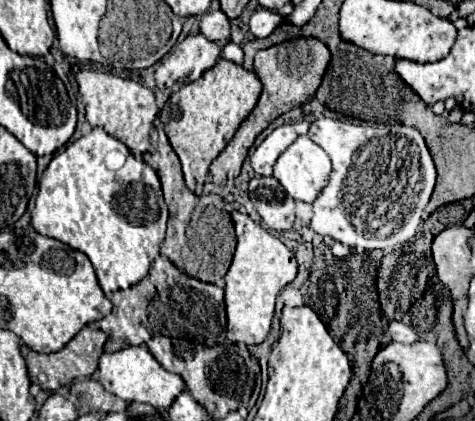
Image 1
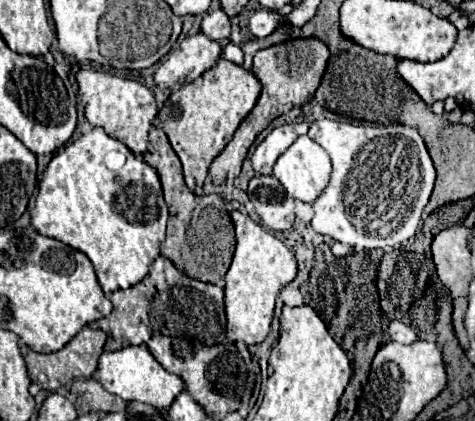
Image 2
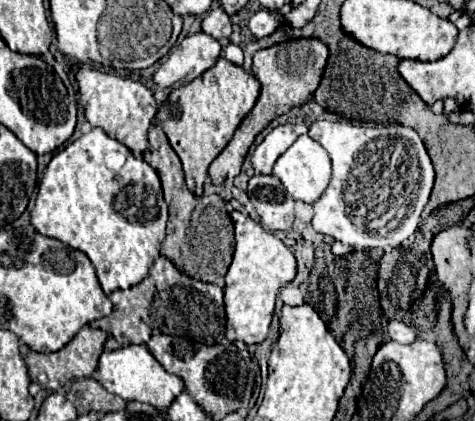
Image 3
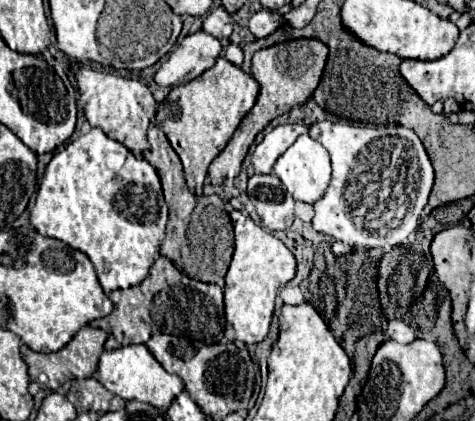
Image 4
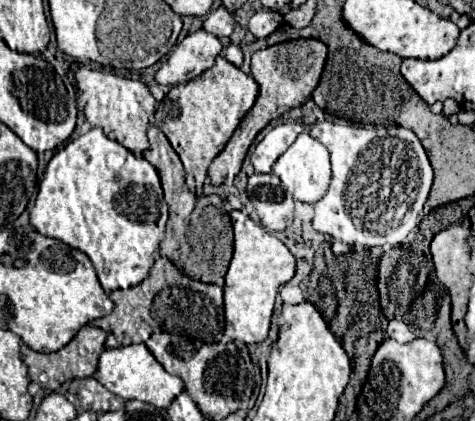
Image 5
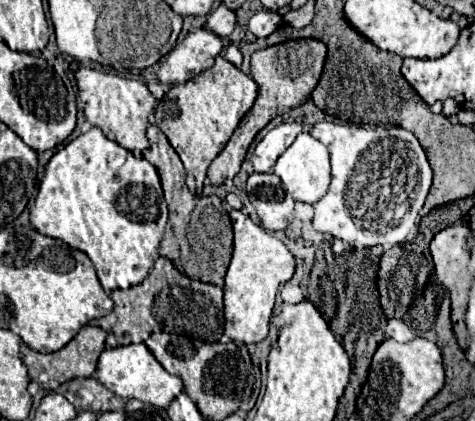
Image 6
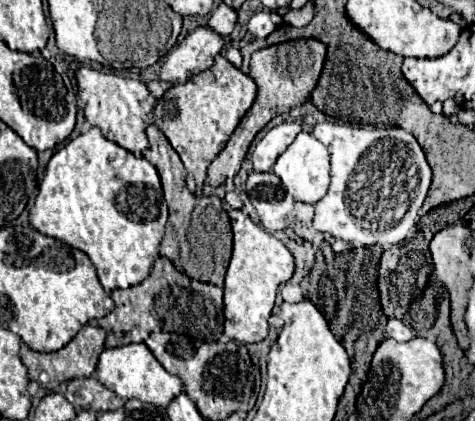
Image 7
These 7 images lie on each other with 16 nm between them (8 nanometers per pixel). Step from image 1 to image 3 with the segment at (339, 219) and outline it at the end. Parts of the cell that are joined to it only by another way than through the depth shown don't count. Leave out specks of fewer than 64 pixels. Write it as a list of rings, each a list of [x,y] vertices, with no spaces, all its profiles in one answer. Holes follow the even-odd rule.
[[[318,120],[310,126],[308,136],[332,158],[330,184],[312,204],[316,212],[312,226],[316,232],[332,236],[354,250],[392,250],[416,234],[436,172],[414,128]]]

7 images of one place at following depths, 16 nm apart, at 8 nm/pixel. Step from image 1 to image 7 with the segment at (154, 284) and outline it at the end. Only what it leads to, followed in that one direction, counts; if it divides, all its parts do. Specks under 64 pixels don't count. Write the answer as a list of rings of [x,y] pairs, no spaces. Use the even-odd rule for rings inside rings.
[[[162,256],[154,262],[152,272],[144,282],[128,290],[114,290],[110,296],[114,300],[114,310],[100,320],[90,322],[108,332],[106,348],[144,342],[154,330],[176,332],[204,342],[216,342],[224,330],[222,288],[188,278],[186,274],[178,272],[168,258]]]

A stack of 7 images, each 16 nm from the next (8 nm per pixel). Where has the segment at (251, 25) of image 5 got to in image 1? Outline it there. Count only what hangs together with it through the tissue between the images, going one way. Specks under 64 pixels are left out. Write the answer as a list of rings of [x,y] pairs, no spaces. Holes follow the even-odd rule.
[[[260,8],[252,14],[250,18],[250,32],[256,36],[256,38],[266,38],[274,32],[274,28],[282,22],[282,16],[278,16],[276,12],[272,10],[266,10],[266,8]]]

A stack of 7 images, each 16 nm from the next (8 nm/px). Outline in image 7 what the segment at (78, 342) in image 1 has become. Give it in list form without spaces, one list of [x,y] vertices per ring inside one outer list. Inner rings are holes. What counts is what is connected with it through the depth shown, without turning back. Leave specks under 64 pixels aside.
[[[84,326],[62,350],[58,352],[50,352],[50,354],[40,354],[40,352],[34,352],[30,350],[26,344],[22,344],[20,348],[20,358],[22,362],[26,364],[28,368],[28,376],[30,380],[36,380],[38,382],[38,374],[40,372],[48,372],[48,390],[54,390],[62,382],[68,382],[72,378],[84,378],[84,376],[92,376],[92,372],[96,370],[96,364],[98,364],[98,356],[100,352],[104,350],[104,340],[106,340],[106,332],[98,326]]]

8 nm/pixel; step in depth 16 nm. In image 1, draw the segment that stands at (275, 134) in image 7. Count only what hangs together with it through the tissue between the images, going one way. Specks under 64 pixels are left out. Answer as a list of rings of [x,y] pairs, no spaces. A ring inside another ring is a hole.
[[[302,120],[296,124],[284,124],[276,128],[272,134],[268,134],[268,138],[256,148],[256,152],[250,158],[256,176],[272,176],[272,166],[284,152],[284,148],[288,148],[288,144],[292,144],[300,134],[306,134],[308,128],[310,122]]]

